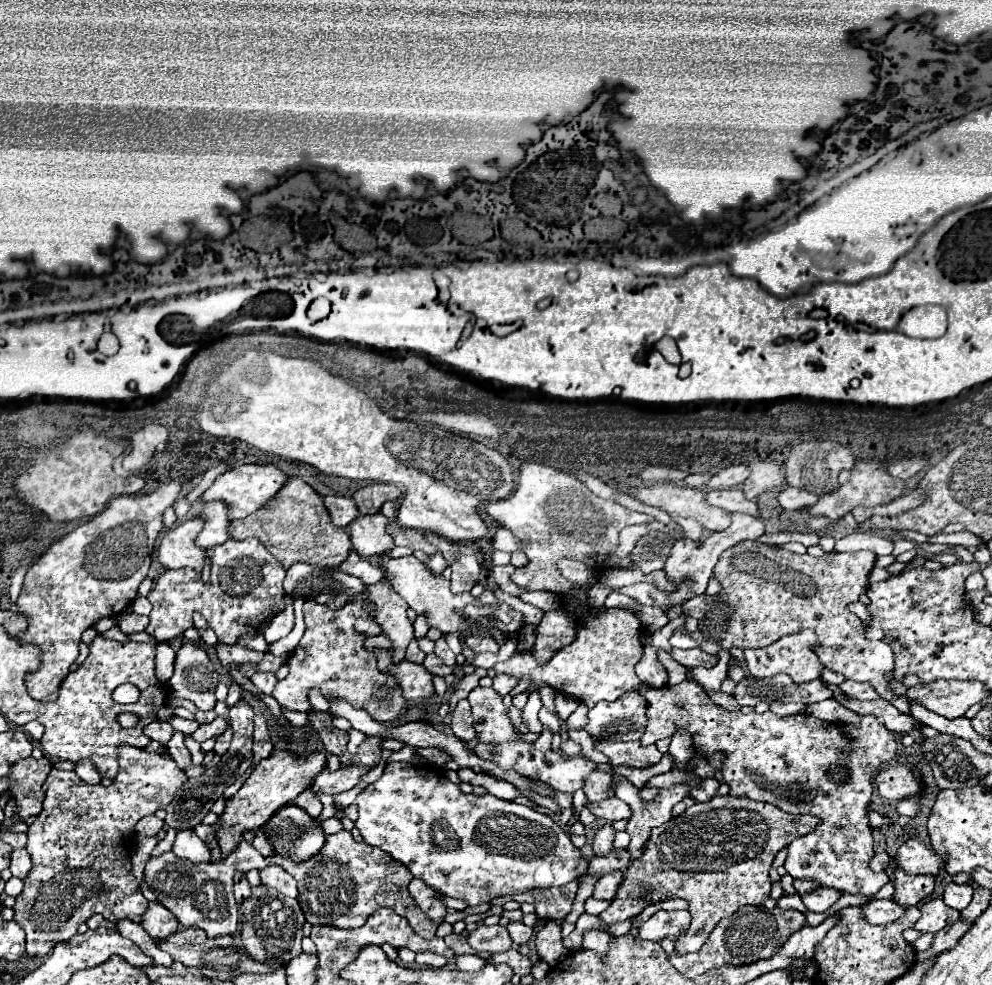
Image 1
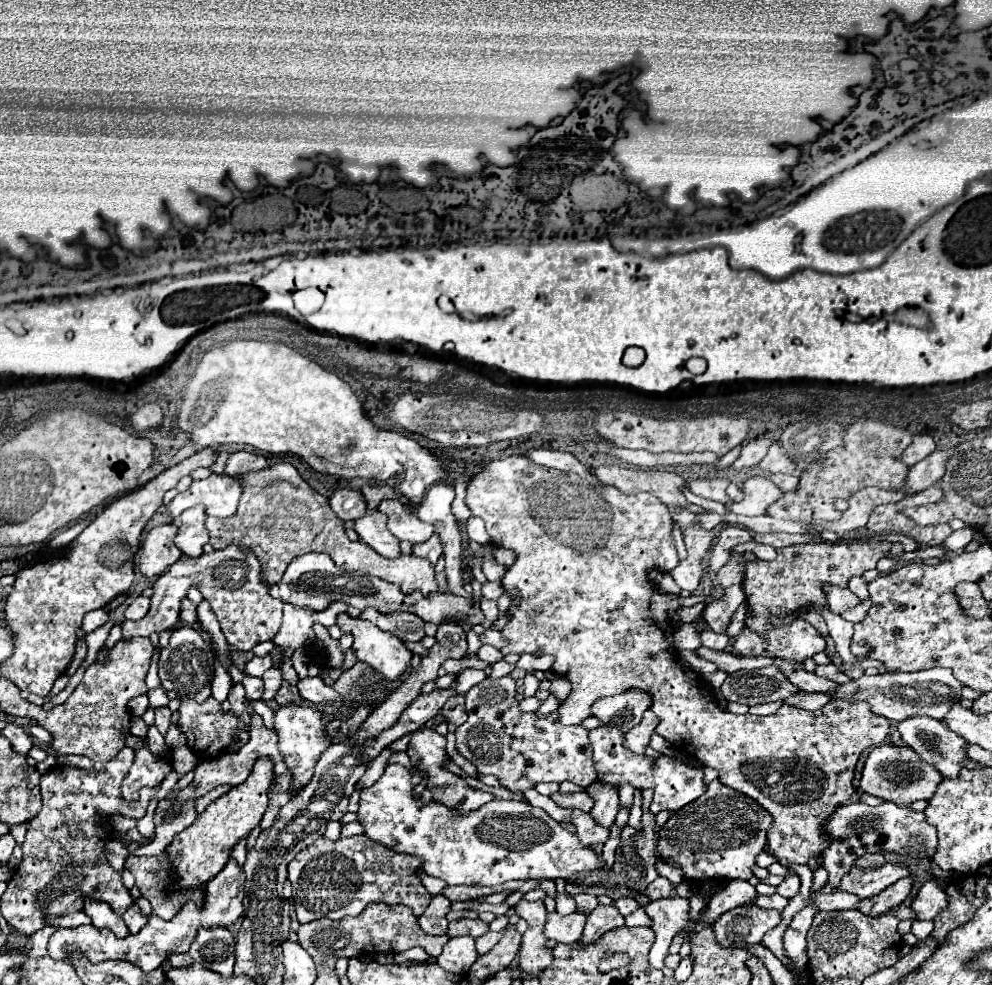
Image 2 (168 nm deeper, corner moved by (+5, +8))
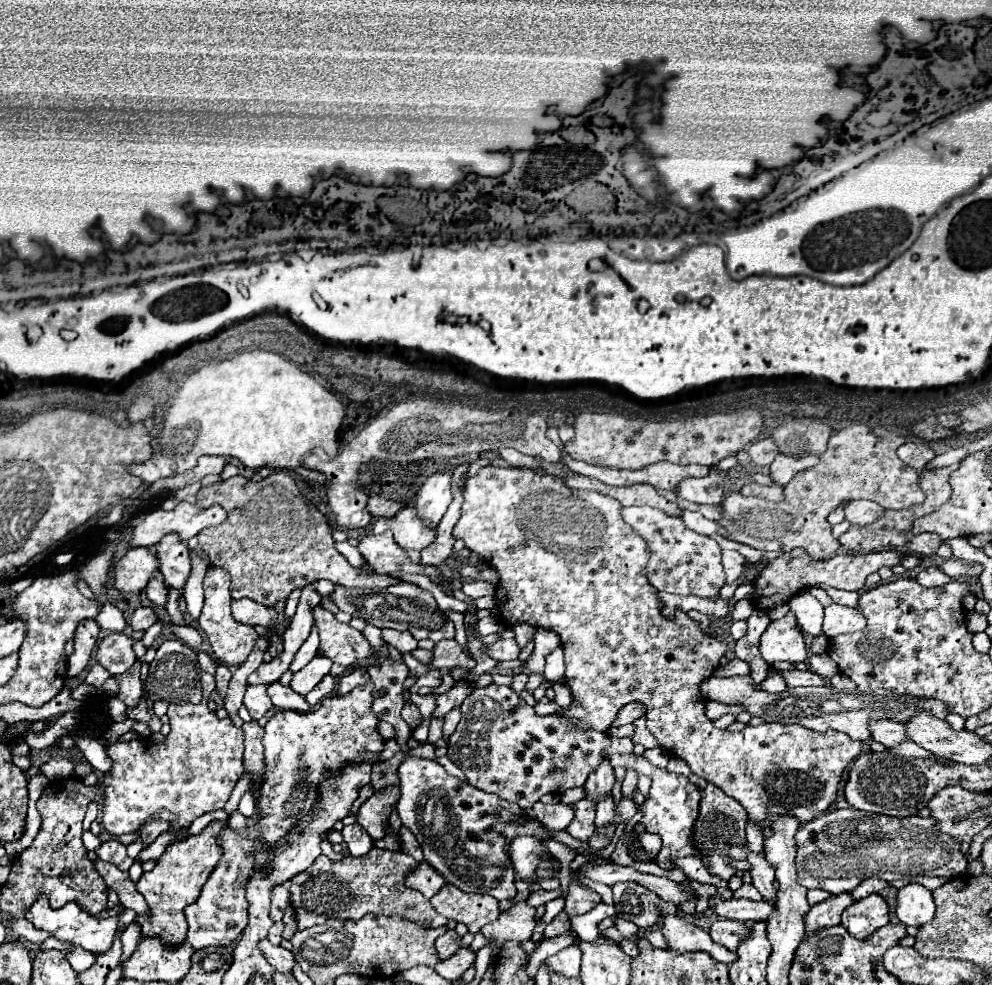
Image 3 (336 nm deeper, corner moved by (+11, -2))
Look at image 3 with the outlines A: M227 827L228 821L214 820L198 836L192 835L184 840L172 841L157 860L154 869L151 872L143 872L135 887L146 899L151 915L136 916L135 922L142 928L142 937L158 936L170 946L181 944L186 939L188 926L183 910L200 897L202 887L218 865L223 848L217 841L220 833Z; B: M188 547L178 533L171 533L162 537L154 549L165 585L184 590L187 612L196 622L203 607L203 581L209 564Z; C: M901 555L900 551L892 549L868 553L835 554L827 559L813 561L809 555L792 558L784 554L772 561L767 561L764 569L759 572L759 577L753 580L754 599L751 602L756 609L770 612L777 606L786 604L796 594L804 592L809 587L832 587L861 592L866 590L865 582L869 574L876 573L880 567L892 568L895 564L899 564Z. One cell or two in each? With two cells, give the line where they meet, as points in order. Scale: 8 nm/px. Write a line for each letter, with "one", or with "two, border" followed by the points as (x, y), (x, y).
A: one
B: two, border (191, 551), (191, 570), (185, 582), (184, 590)
C: one

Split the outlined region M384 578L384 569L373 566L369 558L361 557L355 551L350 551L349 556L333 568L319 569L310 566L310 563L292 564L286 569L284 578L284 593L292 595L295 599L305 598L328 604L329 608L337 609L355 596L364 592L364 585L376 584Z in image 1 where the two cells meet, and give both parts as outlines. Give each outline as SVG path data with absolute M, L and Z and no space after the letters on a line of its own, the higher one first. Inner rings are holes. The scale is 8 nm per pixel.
M350 551L349 556L344 562L333 567L332 570L360 578L366 585L376 584L376 582L384 578L383 568L373 566L369 558L361 557L355 551Z
M310 563L292 564L286 569L284 593L295 599L305 598L328 604L337 609L355 596L364 592L365 583L344 572L332 568L319 569Z

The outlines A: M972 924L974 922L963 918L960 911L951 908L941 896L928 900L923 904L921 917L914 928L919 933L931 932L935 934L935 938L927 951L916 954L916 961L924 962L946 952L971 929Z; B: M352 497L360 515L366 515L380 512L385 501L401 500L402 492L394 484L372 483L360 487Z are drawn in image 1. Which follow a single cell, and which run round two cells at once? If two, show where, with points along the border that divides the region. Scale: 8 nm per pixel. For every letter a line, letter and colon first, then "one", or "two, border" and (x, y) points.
A: two, border (959, 914), (956, 919), (942, 930), (934, 933)
B: one

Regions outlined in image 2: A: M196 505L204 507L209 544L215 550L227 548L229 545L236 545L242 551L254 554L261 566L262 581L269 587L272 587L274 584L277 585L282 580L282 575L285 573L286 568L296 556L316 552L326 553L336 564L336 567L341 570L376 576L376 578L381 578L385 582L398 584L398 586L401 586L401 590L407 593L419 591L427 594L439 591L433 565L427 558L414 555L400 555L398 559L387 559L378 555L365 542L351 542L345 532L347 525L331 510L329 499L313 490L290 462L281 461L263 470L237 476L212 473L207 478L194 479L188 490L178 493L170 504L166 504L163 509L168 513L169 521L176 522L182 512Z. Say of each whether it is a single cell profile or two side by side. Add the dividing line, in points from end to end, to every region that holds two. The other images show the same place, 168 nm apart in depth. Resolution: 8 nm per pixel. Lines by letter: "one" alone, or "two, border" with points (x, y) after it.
A: two, border (236, 476), (241, 487), (241, 493), (233, 514), (223, 518), (215, 516), (206, 517)

